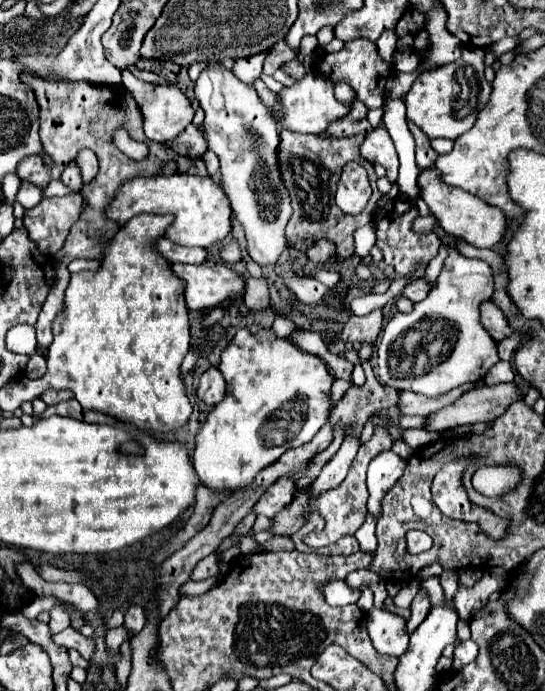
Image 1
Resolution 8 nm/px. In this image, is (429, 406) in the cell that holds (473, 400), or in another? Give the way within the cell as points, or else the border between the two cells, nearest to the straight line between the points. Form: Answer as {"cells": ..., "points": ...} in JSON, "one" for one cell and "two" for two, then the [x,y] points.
{"cells":"two","points":[[427,417],[455,403],[464,393],[474,388]]}

